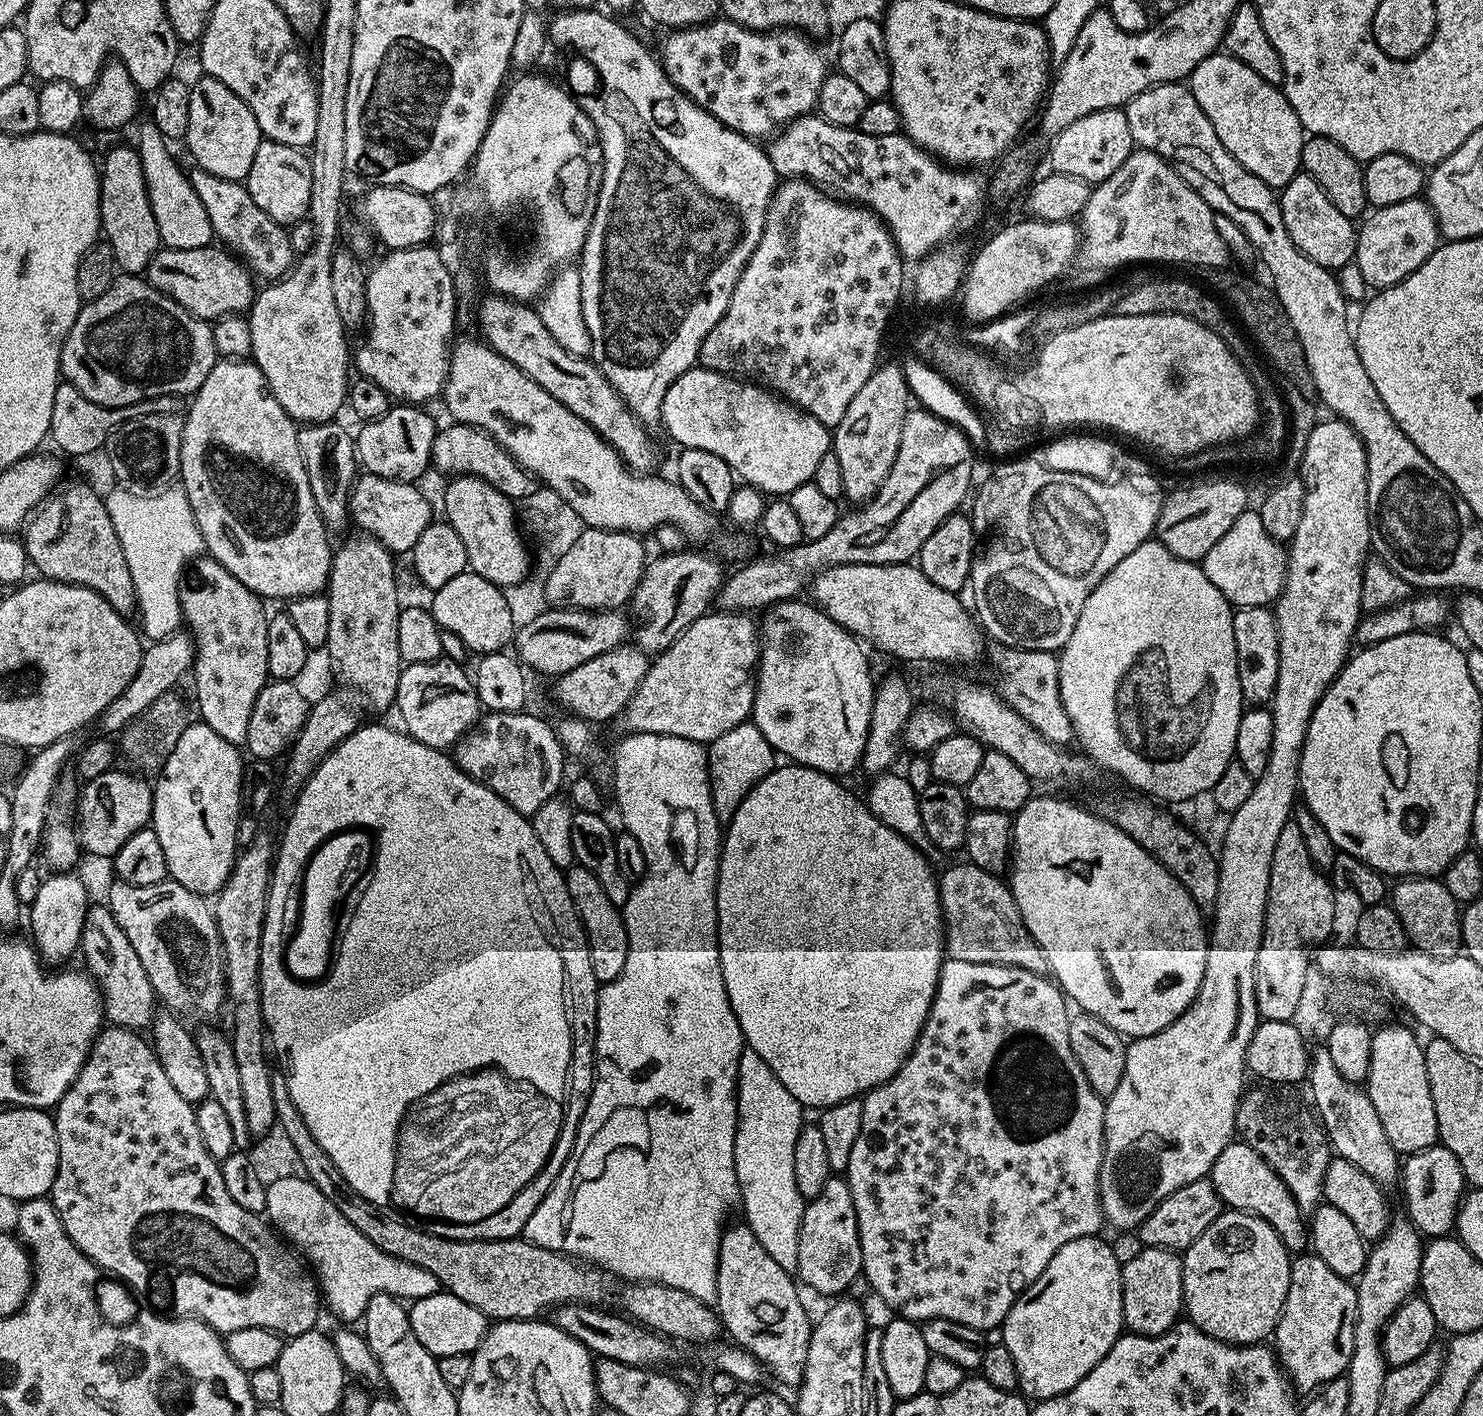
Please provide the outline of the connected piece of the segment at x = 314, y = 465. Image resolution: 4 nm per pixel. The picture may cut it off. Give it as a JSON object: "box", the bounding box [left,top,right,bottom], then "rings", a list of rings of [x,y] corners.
{"box":[298,422,358,530],"rings":[[[339,422],[305,423],[298,431],[298,450],[302,454],[302,462],[306,466],[306,474],[310,478],[310,490],[314,494],[314,502],[329,529],[335,530],[349,523],[348,496],[352,493],[352,484],[358,475],[356,459],[356,441],[353,433],[347,432]]]}

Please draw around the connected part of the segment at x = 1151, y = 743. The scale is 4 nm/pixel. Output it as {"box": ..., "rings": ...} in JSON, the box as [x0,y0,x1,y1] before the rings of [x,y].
{"box":[1058,538,1246,802],"rings":[[[1149,538],[1142,546],[1138,546],[1138,550],[1130,550],[1130,554],[1126,554],[1126,558],[1122,558],[1122,562],[1118,562],[1118,566],[1111,568],[1106,574],[1106,578],[1102,578],[1102,582],[1098,582],[1098,586],[1094,586],[1090,598],[1086,598],[1086,606],[1082,606],[1082,614],[1078,614],[1078,622],[1074,622],[1074,634],[1070,634],[1070,638],[1064,643],[1064,647],[1058,653],[1060,661],[1058,666],[1058,690],[1062,698],[1062,706],[1072,723],[1075,743],[1077,745],[1081,744],[1079,747],[1082,749],[1083,755],[1087,756],[1097,769],[1105,768],[1106,771],[1113,772],[1116,776],[1121,776],[1132,787],[1129,789],[1135,790],[1137,793],[1143,794],[1156,802],[1165,802],[1164,800],[1177,802],[1182,799],[1192,798],[1194,794],[1200,794],[1203,791],[1211,792],[1214,782],[1218,782],[1218,778],[1222,778],[1222,774],[1226,771],[1226,766],[1233,763],[1236,754],[1236,739],[1238,738],[1238,722],[1243,718],[1246,711],[1246,701],[1238,682],[1238,654],[1236,653],[1236,643],[1234,642],[1233,611],[1234,606],[1232,603],[1222,594],[1222,590],[1218,590],[1218,586],[1214,586],[1214,582],[1210,582],[1210,578],[1206,578],[1203,567],[1199,563],[1191,560],[1179,560],[1174,554],[1170,554],[1170,550],[1166,550],[1166,546],[1162,546],[1159,540],[1155,538]]]}

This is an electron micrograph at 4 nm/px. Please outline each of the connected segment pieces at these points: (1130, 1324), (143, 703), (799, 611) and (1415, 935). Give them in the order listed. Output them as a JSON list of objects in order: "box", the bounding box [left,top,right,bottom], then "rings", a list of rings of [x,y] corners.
[{"box":[1122,1246,1184,1336],"rings":[[[1144,1246],[1136,1258],[1122,1265],[1124,1326],[1137,1336],[1160,1336],[1181,1319],[1184,1307],[1184,1261],[1171,1248]]]},{"box":[98,632,195,734],"rings":[[[177,632],[166,639],[153,641],[148,647],[145,647],[142,662],[130,685],[126,686],[126,690],[114,702],[110,702],[110,705],[98,718],[98,725],[100,724],[101,728],[106,731],[103,733],[116,734],[123,731],[123,728],[146,710],[147,706],[156,702],[162,694],[171,691],[176,686],[174,684],[183,675],[185,677],[189,673],[194,660],[195,645],[191,635],[186,632]]]},{"box":[750,598,876,778],"rings":[[[800,598],[781,600],[780,603],[771,605],[763,613],[764,621],[762,619],[759,621],[760,663],[756,665],[756,693],[750,720],[751,723],[758,726],[758,730],[762,730],[762,738],[766,738],[766,742],[770,742],[773,752],[783,757],[785,761],[801,764],[803,768],[813,768],[819,772],[825,772],[828,776],[844,778],[847,772],[861,767],[864,747],[867,744],[868,731],[870,730],[871,706],[876,694],[874,680],[872,682],[872,672],[868,669],[868,656],[864,653],[865,645],[852,633],[835,624],[825,612],[820,611],[815,603],[803,604],[802,601],[803,599]]]},{"box":[1390,876,1462,956],"rings":[[[1410,876],[1395,881],[1396,889],[1391,889],[1390,903],[1396,909],[1398,918],[1408,935],[1409,945],[1415,951],[1425,952],[1431,956],[1455,956],[1461,951],[1462,941],[1460,938],[1461,905],[1457,904],[1454,894],[1446,890],[1443,879],[1430,876]]]}]

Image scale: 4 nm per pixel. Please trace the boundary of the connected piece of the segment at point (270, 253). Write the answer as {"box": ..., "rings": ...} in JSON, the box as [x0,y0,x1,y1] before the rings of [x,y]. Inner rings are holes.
{"box":[190,167,294,282],"rings":[[[193,167],[190,172],[192,189],[198,194],[206,214],[210,218],[212,235],[225,249],[231,250],[257,277],[265,276],[265,281],[275,282],[288,275],[294,264],[294,253],[288,237],[289,229],[274,222],[266,210],[261,210],[250,198],[247,187],[239,180],[214,178],[214,174]]]}

